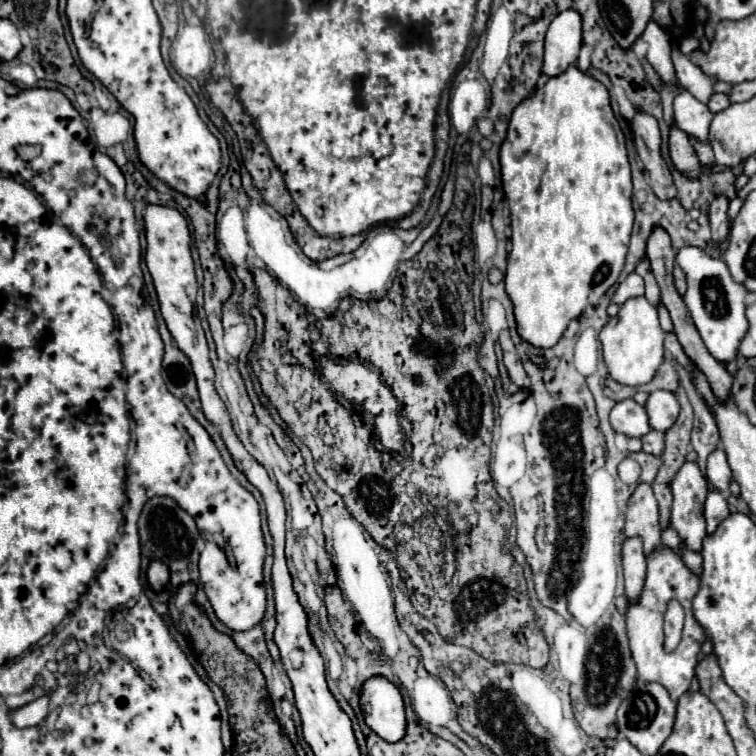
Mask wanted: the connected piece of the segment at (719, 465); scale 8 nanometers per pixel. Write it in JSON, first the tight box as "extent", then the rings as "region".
{"extent":[706,448,732,494],"region":[[[716,448],[710,456],[708,456],[708,462],[706,462],[706,476],[708,476],[708,482],[720,490],[722,494],[728,494],[728,484],[732,480],[732,472],[730,472],[730,466],[728,466],[728,460],[726,460],[726,454],[722,448]]]}

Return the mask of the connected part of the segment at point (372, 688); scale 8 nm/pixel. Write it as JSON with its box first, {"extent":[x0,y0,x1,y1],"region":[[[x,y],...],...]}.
{"extent":[360,676,406,742],"region":[[[382,676],[370,678],[360,694],[360,708],[366,724],[386,742],[406,736],[406,712],[400,690]]]}

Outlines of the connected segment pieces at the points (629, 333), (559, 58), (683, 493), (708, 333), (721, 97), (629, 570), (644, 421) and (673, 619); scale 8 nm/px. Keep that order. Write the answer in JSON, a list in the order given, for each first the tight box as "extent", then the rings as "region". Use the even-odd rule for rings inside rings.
[{"extent":[600,296,666,386],"region":[[[644,296],[630,298],[626,304],[620,306],[618,322],[616,324],[614,320],[608,322],[600,332],[608,374],[616,382],[626,386],[638,386],[650,382],[664,358],[664,336],[666,332],[660,328],[656,308]]]},{"extent":[544,8,582,76],"region":[[[572,8],[560,12],[548,32],[544,48],[544,74],[558,76],[568,66],[576,64],[582,44],[582,18]]]},{"extent":[670,462,708,552],"region":[[[684,462],[684,466],[674,476],[670,490],[672,490],[672,496],[674,496],[672,516],[670,516],[672,528],[680,534],[680,540],[688,550],[700,552],[702,538],[706,536],[706,520],[704,520],[702,512],[704,512],[704,502],[706,502],[706,494],[708,494],[708,482],[706,482],[704,474],[700,472],[698,464],[696,462]]]},{"extent":[676,246,748,364],"region":[[[698,246],[680,248],[676,254],[676,264],[682,268],[688,282],[684,304],[690,310],[692,320],[708,352],[722,364],[726,364],[728,360],[734,360],[738,356],[740,340],[748,330],[748,320],[744,316],[748,290],[742,288],[742,284],[734,282],[734,278],[730,276],[728,264],[722,258],[716,258],[708,250],[702,250]]]},{"extent":[708,94,730,114],"region":[[[712,94],[712,98],[708,100],[708,108],[710,108],[712,114],[722,112],[722,110],[728,108],[728,106],[730,106],[730,100],[728,100],[726,94]]]},{"extent":[622,536,646,602],"region":[[[638,536],[624,540],[622,568],[624,568],[626,596],[630,602],[636,602],[636,598],[640,596],[644,578],[646,578],[646,556],[644,556],[644,548],[642,548],[642,540]]]},{"extent":[610,398,650,438],"region":[[[626,398],[612,408],[610,424],[616,432],[622,432],[626,436],[640,438],[646,432],[650,432],[650,424],[648,424],[648,416],[646,416],[644,406],[640,406],[632,398]]]},{"extent":[664,602,684,652],"region":[[[670,602],[664,618],[664,648],[666,652],[672,652],[682,636],[682,624],[684,624],[684,610],[678,602]]]}]

